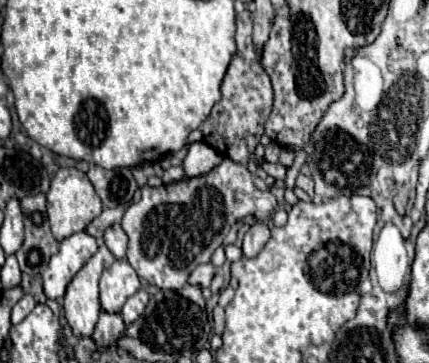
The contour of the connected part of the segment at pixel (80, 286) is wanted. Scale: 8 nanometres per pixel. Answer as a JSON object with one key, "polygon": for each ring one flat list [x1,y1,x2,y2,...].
{"polygon":[[100,243,98,253,76,273,76,277,66,287,62,309,74,335,92,335,101,312,98,283,102,271,110,267,110,263,114,263,114,257,110,251,106,251,106,245]]}

